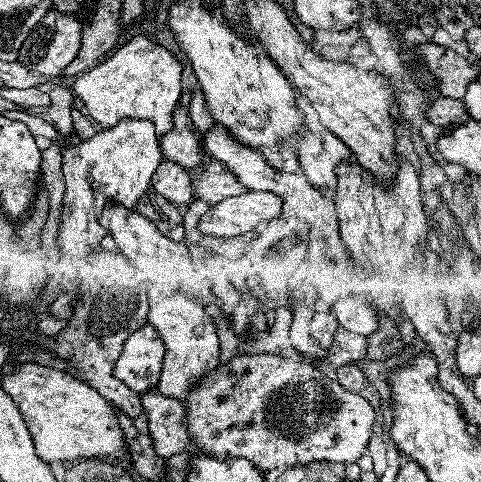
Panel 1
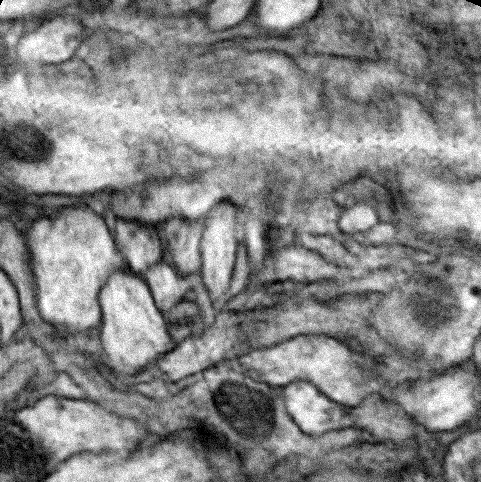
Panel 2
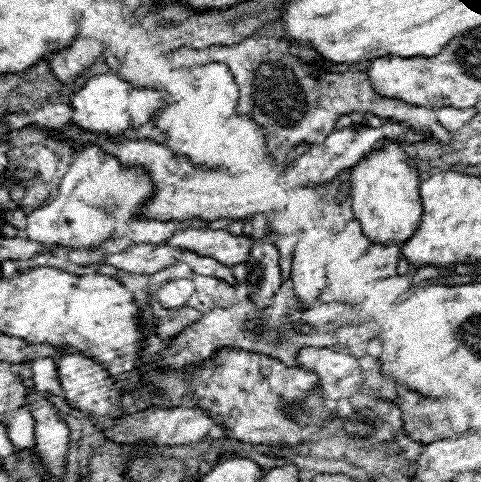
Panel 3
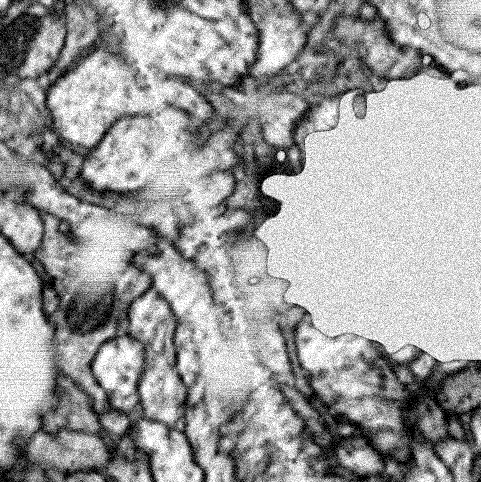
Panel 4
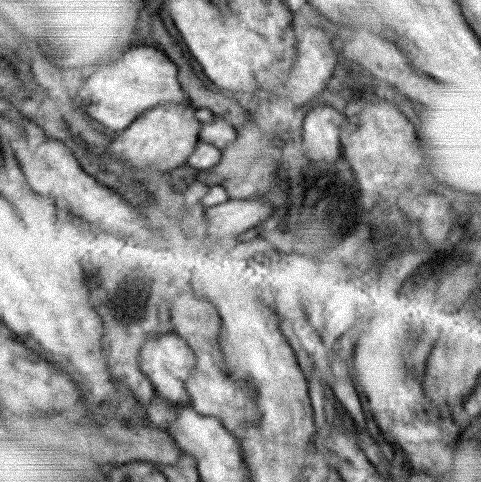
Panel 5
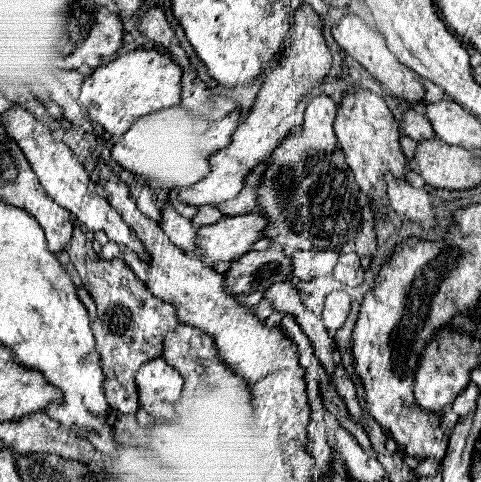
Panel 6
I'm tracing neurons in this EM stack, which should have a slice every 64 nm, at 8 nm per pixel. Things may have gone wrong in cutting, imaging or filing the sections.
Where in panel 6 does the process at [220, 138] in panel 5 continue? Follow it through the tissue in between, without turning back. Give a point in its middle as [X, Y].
[219, 133]

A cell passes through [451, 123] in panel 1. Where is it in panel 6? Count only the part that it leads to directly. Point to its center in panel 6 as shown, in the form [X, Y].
[414, 125]

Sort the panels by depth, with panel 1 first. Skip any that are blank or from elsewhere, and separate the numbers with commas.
1, 2, 3, 4, 5, 6

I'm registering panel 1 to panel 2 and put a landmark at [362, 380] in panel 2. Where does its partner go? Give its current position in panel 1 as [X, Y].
[192, 393]

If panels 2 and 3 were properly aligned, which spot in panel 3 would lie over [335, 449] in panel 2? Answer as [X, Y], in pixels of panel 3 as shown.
[194, 44]

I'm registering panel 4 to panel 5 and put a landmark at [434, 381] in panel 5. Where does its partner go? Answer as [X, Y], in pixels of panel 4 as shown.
[377, 350]

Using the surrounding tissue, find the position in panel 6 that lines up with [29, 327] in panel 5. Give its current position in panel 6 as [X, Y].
[21, 335]

